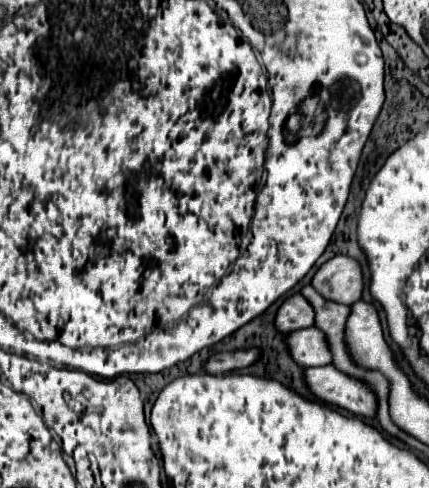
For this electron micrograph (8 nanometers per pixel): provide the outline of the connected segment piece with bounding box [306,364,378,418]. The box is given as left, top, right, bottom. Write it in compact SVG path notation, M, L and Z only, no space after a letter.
M332 364L320 368L306 368L306 384L324 402L344 408L356 416L374 418L378 410L376 392L364 382L356 378L352 380L348 374L340 372Z

